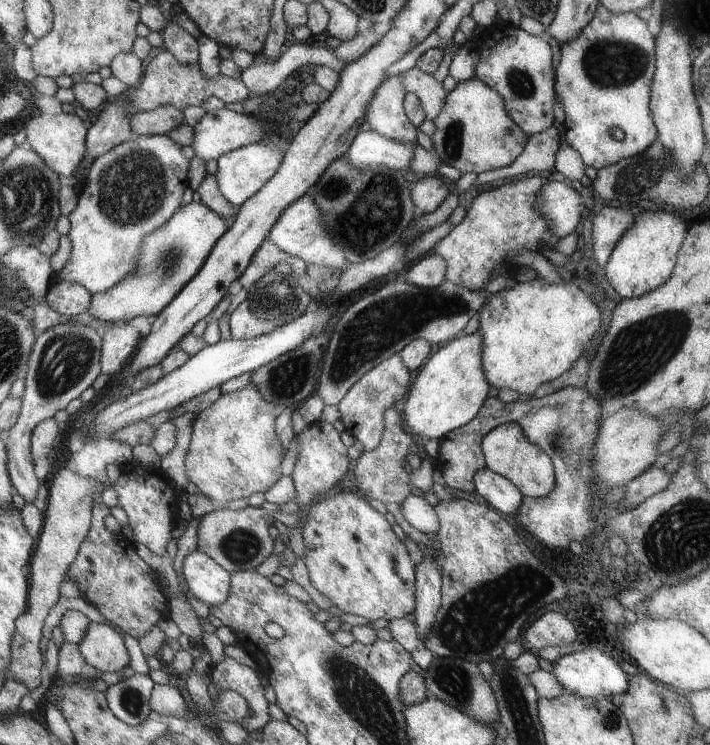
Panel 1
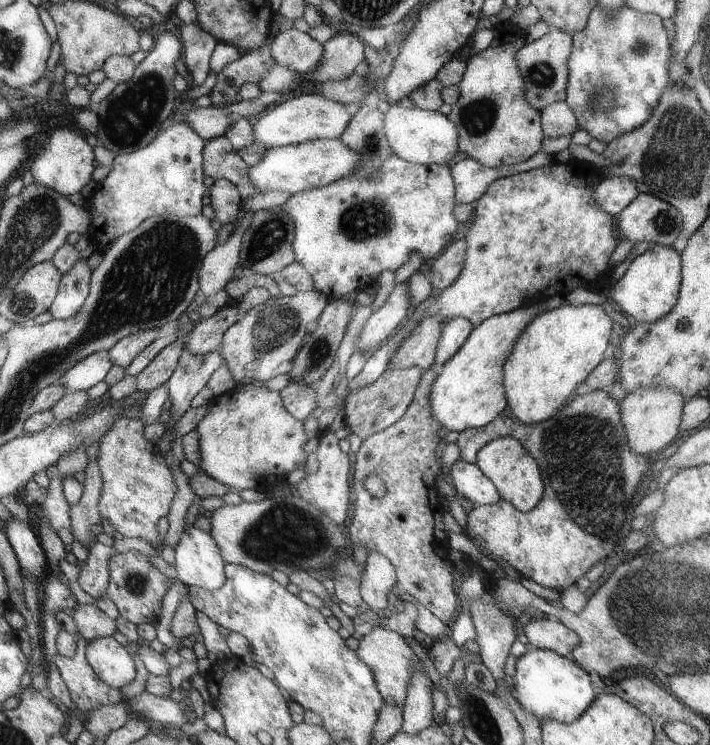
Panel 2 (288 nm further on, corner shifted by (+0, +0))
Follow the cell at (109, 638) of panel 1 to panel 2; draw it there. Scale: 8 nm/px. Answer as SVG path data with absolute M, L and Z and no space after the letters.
M99 638L91 642L87 648L87 656L101 680L117 690L131 684L139 674L131 652L115 638Z

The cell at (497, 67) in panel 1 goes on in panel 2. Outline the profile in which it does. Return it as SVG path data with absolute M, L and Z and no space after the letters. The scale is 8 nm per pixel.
M549 28L547 34L543 34L541 38L537 38L531 44L525 44L519 52L517 52L517 70L523 78L523 88L525 88L525 100L537 108L539 112L555 102L561 102L567 98L567 88L569 88L569 56L573 54L573 36L563 32L563 30L555 30Z

